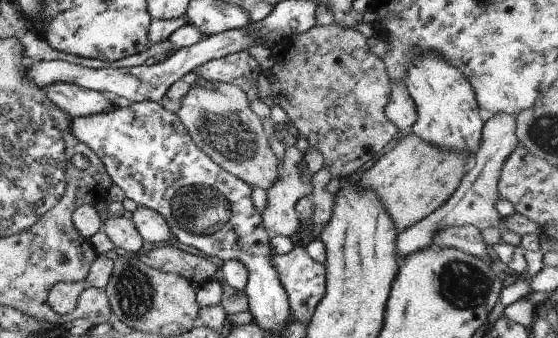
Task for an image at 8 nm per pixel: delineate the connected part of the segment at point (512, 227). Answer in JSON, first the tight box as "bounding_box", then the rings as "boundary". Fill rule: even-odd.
{"bounding_box":[394,113,542,259],"boundary":[[[496,113],[483,123],[480,147],[472,155],[471,166],[458,183],[458,187],[456,187],[452,196],[433,213],[398,233],[396,239],[394,239],[400,259],[404,259],[410,253],[416,253],[420,249],[426,249],[432,243],[434,235],[442,229],[448,229],[448,227],[472,225],[479,232],[487,227],[493,227],[504,229],[504,231],[512,231],[520,237],[532,233],[542,234],[540,227],[526,217],[514,212],[508,219],[500,219],[495,209],[496,201],[499,199],[497,185],[502,165],[518,145],[515,137],[515,117],[516,115]]]}

